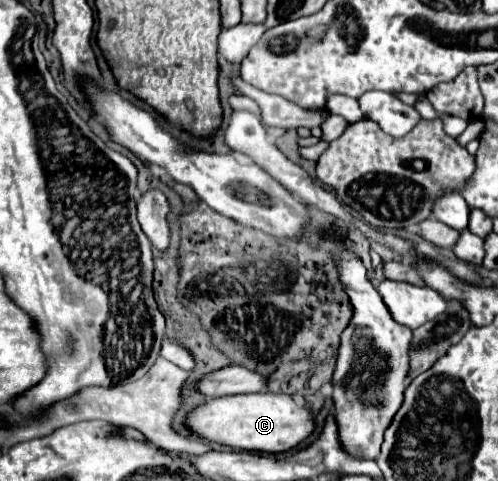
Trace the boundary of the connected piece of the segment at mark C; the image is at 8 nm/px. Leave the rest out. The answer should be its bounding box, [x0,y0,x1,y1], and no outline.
[183,393,315,453]

